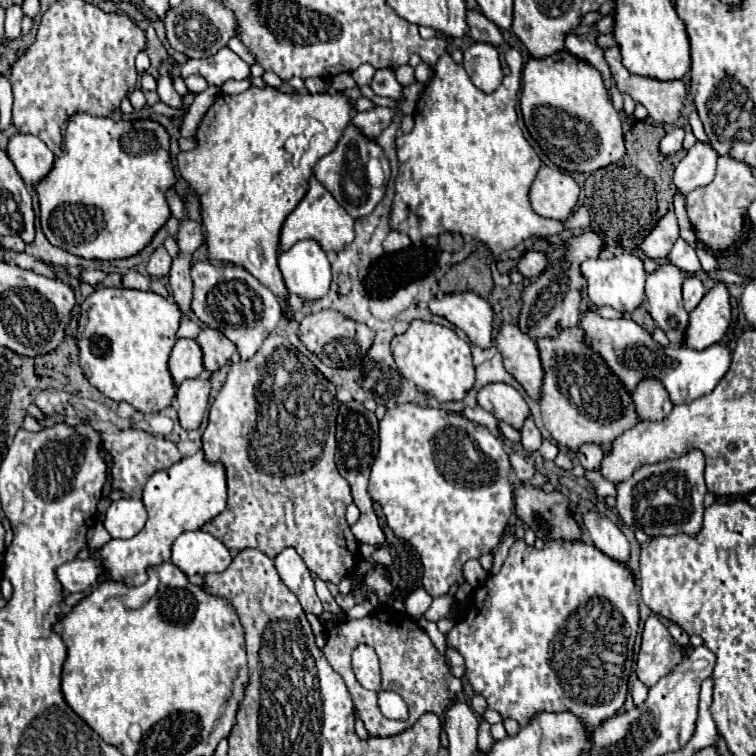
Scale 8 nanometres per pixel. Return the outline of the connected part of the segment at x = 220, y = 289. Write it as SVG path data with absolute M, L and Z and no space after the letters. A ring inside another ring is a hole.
M198 260L190 266L190 274L194 280L192 312L196 314L196 318L208 328L222 332L228 340L234 342L240 358L250 360L262 346L266 336L274 332L274 328L282 320L278 298L242 266Z

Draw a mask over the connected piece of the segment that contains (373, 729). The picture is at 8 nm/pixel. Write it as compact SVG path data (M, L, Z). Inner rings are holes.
M376 610L360 620L340 620L326 628L326 644L322 648L326 660L330 666L344 678L356 712L366 724L366 730L370 736L394 736L404 730L408 730L422 714L434 712L442 716L452 700L456 698L456 690L462 690L462 682L454 678L448 672L448 666L444 662L444 656L438 654L426 632L408 616L394 610ZM360 644L368 644L376 650L380 658L380 670L382 670L382 690L394 690L398 692L404 702L408 704L408 720L388 720L382 716L378 708L378 692L370 692L362 688L352 672L350 654Z

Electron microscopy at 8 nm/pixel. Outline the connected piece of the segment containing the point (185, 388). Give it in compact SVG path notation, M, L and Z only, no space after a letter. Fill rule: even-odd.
M208 378L184 380L178 386L178 392L176 392L178 420L184 430L196 430L202 424L204 412L208 408L208 394L210 394Z

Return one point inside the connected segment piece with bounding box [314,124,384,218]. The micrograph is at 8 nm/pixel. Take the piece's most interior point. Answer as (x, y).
(343, 172)

